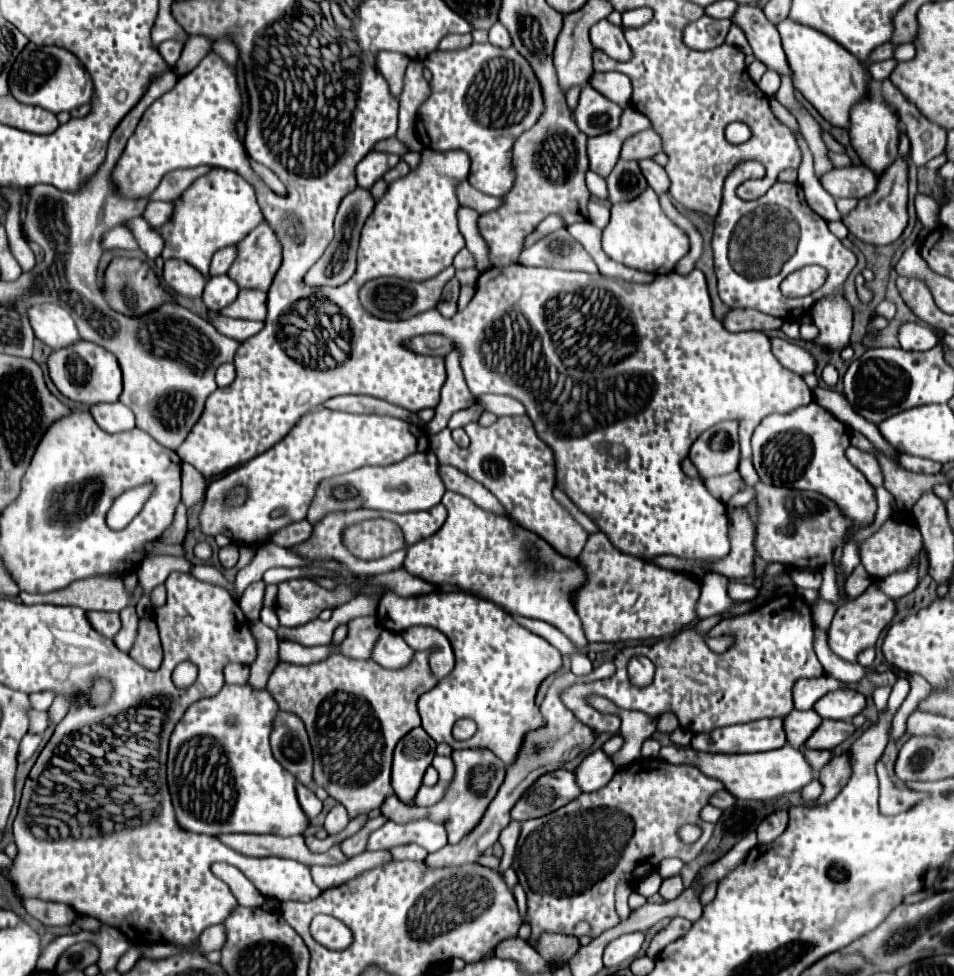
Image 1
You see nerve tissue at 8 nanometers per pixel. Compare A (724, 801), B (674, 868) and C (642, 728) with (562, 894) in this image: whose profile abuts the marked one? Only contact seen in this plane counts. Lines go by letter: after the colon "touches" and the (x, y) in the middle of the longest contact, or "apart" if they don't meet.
A: touches (713, 794)
B: touches (670, 857)
C: touches (628, 764)

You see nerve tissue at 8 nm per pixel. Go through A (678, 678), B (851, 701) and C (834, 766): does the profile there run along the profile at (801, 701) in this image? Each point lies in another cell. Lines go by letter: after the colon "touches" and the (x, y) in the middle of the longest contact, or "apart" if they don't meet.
A: touches (798, 680)
B: touches (826, 694)
C: apart

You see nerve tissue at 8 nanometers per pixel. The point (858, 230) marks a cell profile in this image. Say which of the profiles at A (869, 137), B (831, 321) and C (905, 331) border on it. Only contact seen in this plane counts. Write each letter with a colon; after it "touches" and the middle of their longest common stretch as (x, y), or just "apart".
A: touches (888, 166)
B: apart
C: apart

